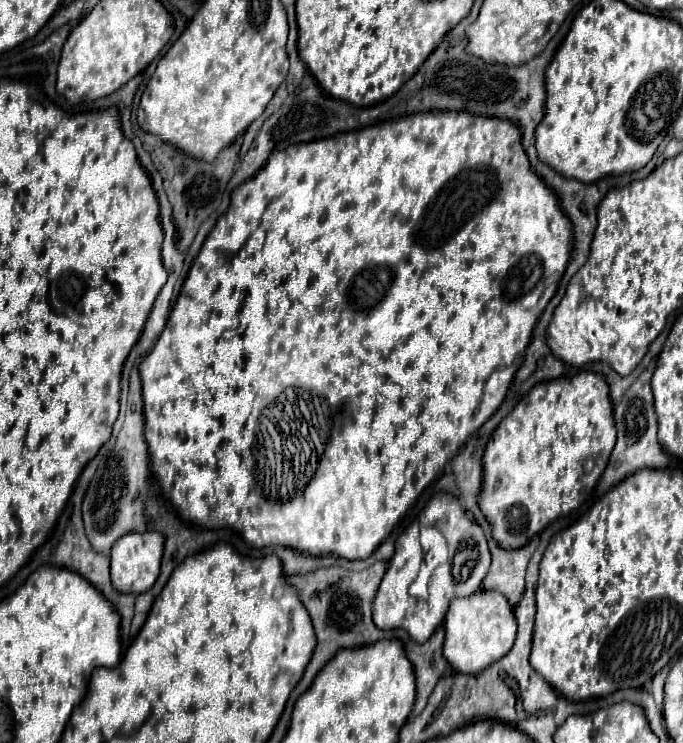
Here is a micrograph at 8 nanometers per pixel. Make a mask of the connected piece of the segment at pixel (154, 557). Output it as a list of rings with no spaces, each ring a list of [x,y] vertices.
[[[156,532],[146,534],[126,534],[116,542],[112,548],[112,586],[120,590],[122,594],[142,594],[150,590],[160,574],[160,560],[162,560],[162,548],[164,548],[164,536]]]

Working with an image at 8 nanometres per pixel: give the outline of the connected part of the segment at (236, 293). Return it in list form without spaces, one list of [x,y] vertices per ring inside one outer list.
[[[426,112],[426,114],[412,114],[408,118],[408,128],[404,132],[398,132],[394,124],[384,122],[370,128],[336,134],[308,142],[308,144],[296,144],[288,150],[276,150],[264,168],[248,182],[238,186],[232,192],[232,202],[228,212],[216,222],[214,230],[208,234],[208,238],[202,244],[200,254],[196,256],[188,278],[182,286],[182,292],[170,312],[168,324],[162,330],[158,342],[150,350],[150,354],[140,364],[140,378],[142,378],[142,396],[144,396],[144,420],[146,420],[146,442],[148,442],[148,454],[150,454],[150,472],[154,476],[152,482],[160,488],[160,494],[172,504],[172,508],[180,514],[180,518],[188,524],[198,524],[206,528],[224,528],[230,526],[248,540],[256,548],[264,546],[288,546],[298,552],[308,552],[312,556],[322,554],[336,554],[340,558],[348,560],[362,560],[368,558],[376,546],[392,532],[396,522],[406,515],[406,510],[414,504],[414,500],[420,496],[423,490],[442,474],[448,460],[452,460],[458,450],[464,446],[470,434],[474,434],[502,404],[508,386],[518,372],[526,346],[530,342],[534,324],[538,316],[542,314],[548,300],[554,296],[558,282],[570,262],[572,256],[572,226],[568,222],[568,216],[562,212],[558,198],[554,192],[544,184],[542,178],[538,178],[528,162],[528,156],[522,148],[522,132],[520,128],[504,118],[486,118],[486,116],[470,116],[466,112]]]

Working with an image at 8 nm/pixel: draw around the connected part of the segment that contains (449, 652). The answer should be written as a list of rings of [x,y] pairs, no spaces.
[[[480,590],[468,598],[454,598],[444,618],[444,658],[454,672],[478,674],[496,658],[502,658],[514,644],[516,620],[508,600],[500,592]]]

